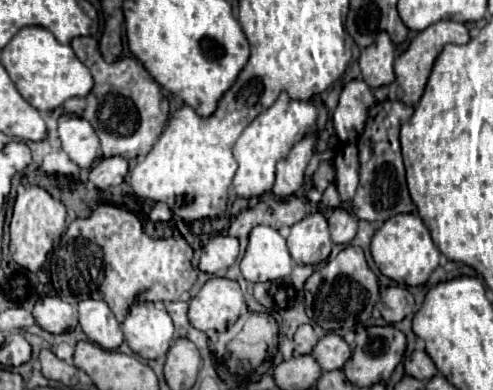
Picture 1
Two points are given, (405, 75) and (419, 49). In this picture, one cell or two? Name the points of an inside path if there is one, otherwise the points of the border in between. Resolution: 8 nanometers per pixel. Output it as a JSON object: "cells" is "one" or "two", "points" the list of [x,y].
{"cells":"one","points":[[411,62]]}

